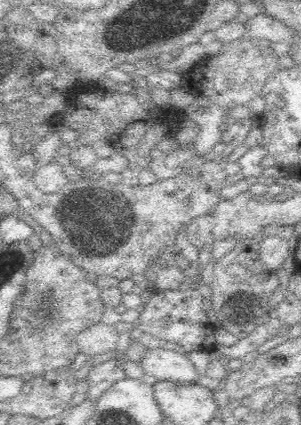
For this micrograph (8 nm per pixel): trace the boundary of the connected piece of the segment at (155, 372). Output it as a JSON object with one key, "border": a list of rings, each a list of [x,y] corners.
{"border":[[[153,349],[145,355],[143,363],[147,361],[163,361],[163,365],[140,365],[140,371],[142,367],[149,367],[149,377],[156,377],[159,381],[171,381],[179,382],[185,385],[197,385],[201,384],[204,375],[195,370],[195,366],[191,363],[191,360],[181,353],[175,353],[175,351],[163,351],[163,349]]]}

